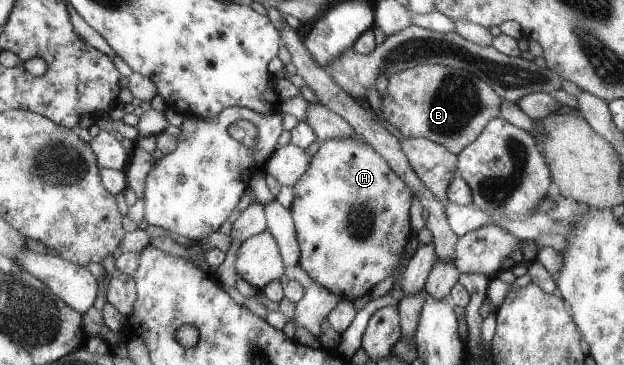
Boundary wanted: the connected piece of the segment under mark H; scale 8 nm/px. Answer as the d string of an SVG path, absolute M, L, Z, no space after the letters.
M364 137L322 142L308 170L296 181L293 189L294 201L289 209L300 249L299 265L314 283L338 295L341 300L354 303L355 299L370 294L380 281L385 281L396 271L408 243L408 235L413 233L408 213L412 191L390 169L384 157L364 141Z

